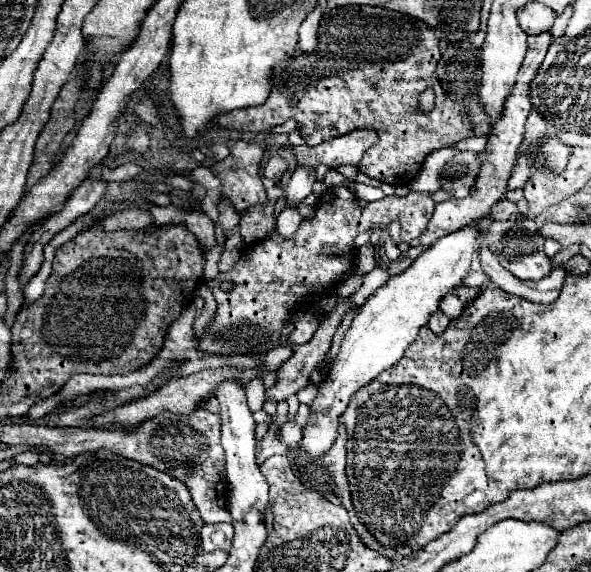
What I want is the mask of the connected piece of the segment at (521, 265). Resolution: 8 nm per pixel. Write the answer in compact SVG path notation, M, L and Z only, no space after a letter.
M511 229L499 241L499 263L519 279L539 281L553 269L551 259L543 251L545 239L527 229Z

